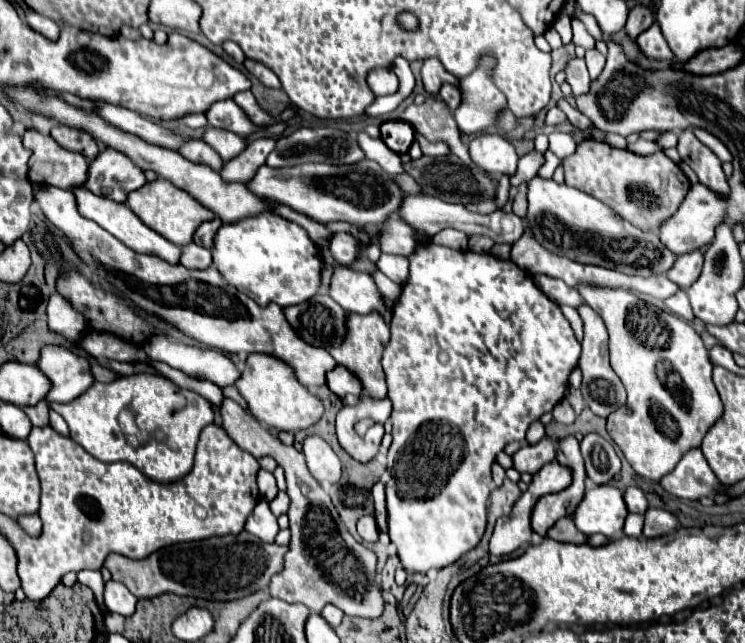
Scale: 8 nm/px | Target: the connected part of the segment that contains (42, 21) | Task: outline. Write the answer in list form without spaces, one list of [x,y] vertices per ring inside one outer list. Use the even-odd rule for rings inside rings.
[[[29,13],[27,17],[25,17],[25,21],[29,23],[29,27],[33,27],[37,33],[41,33],[41,35],[45,35],[47,39],[57,39],[59,37],[59,25],[55,23],[55,21],[51,21],[51,17],[43,17],[43,15],[39,15],[39,13]]]

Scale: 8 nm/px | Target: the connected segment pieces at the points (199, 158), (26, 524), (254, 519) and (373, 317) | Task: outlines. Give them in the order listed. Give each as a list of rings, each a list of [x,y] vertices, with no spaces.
[[[189,141],[179,149],[179,153],[189,161],[209,165],[215,171],[221,171],[221,167],[223,167],[223,159],[203,141]]]
[[[33,513],[33,515],[23,515],[21,519],[17,519],[19,525],[29,533],[29,535],[39,535],[41,533],[41,521],[39,521],[39,515]]]
[[[261,499],[257,503],[257,507],[253,509],[253,513],[249,515],[249,519],[245,523],[245,531],[249,531],[251,535],[259,537],[265,543],[273,543],[275,541],[279,525],[277,525],[277,517],[269,509],[269,501],[267,499]]]
[[[349,313],[347,315],[347,337],[343,339],[343,345],[331,349],[329,353],[339,365],[351,369],[361,379],[363,387],[367,389],[367,395],[387,397],[385,373],[381,369],[381,355],[383,355],[387,341],[389,341],[389,325],[383,321],[383,317],[379,317],[379,313],[367,313],[367,317],[359,313]]]

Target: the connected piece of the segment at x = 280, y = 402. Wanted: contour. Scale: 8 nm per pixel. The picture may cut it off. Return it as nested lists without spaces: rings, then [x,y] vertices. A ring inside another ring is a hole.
[[[251,353],[247,357],[243,375],[235,385],[247,401],[251,413],[277,431],[297,433],[315,425],[323,415],[321,399],[311,395],[305,385],[299,385],[299,381],[295,381],[295,371],[285,361],[279,361],[267,353]]]

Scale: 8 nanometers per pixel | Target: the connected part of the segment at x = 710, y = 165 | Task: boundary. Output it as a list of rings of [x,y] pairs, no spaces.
[[[691,129],[679,133],[677,151],[707,189],[711,189],[719,197],[729,197],[729,183],[721,169],[721,161],[693,135]]]

